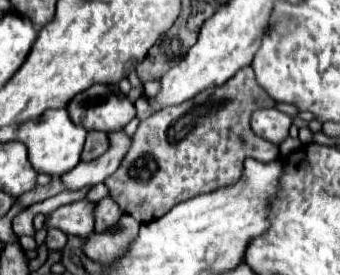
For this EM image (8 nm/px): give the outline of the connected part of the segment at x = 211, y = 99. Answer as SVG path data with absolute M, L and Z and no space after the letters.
M243 67L223 87L203 91L189 103L167 107L143 119L131 137L131 147L119 169L105 179L109 195L123 213L149 223L181 201L237 183L247 157L263 163L279 157L279 147L259 139L249 127L251 113L259 107L273 107L273 103L257 85L253 69Z

